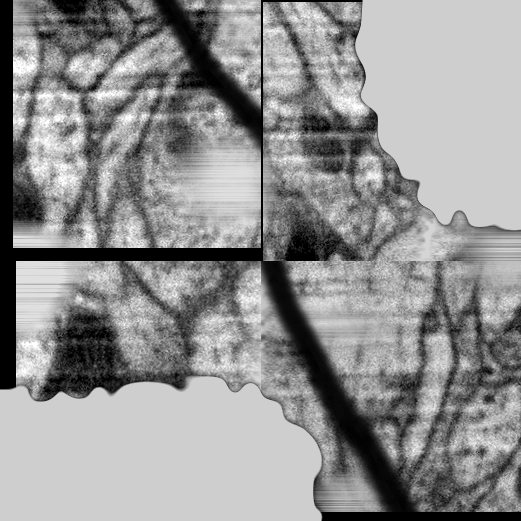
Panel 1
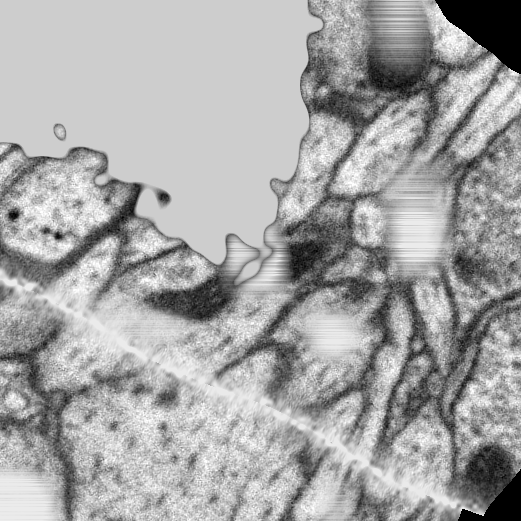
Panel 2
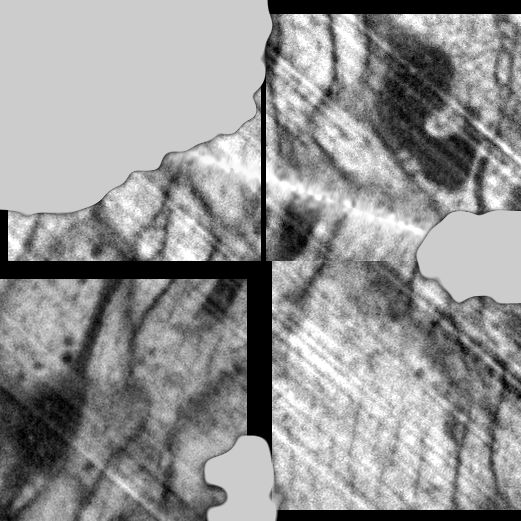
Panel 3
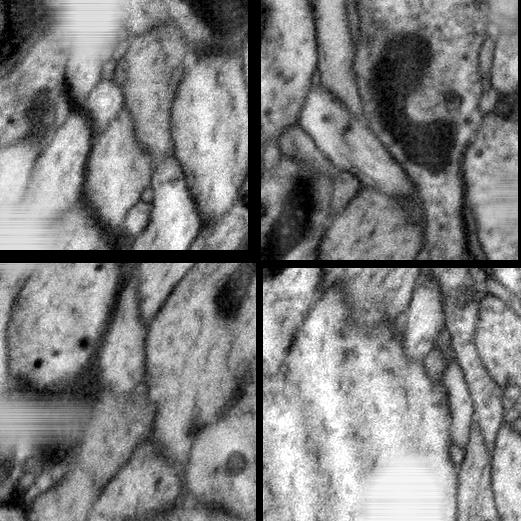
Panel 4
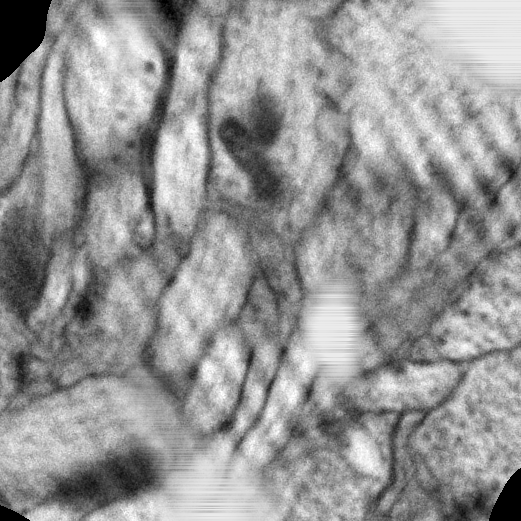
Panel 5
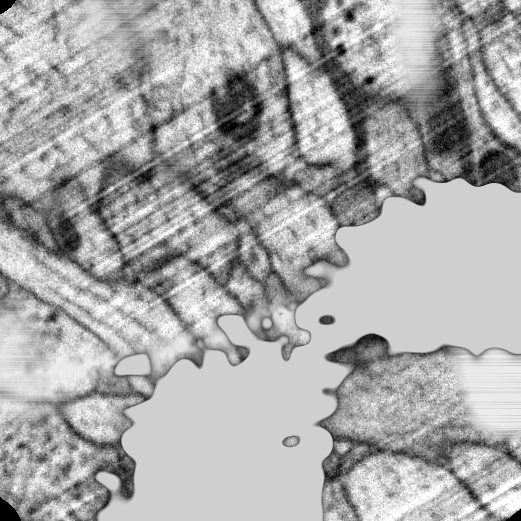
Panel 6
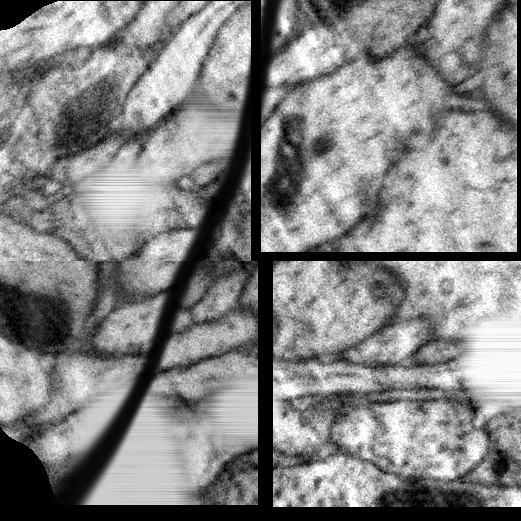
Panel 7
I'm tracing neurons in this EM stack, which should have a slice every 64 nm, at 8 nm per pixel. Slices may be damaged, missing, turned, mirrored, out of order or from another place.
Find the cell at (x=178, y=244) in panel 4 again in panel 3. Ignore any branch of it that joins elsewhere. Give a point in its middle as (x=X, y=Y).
(x=191, y=233)

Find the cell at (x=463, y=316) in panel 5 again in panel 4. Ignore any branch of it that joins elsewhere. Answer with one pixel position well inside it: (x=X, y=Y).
(x=508, y=348)

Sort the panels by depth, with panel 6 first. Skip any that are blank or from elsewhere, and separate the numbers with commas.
6, 5, 7, 2, 1, 4, 3

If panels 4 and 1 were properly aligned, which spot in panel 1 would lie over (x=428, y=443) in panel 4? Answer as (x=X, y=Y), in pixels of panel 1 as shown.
(x=406, y=338)

